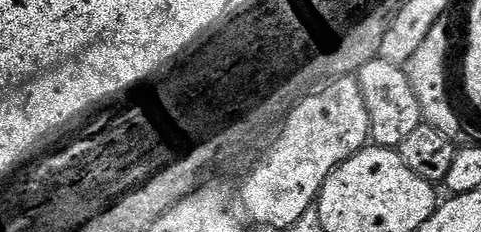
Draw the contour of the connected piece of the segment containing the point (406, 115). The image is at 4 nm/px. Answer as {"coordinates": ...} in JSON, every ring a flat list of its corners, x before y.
{"coordinates":[[374,56,369,62,358,66,355,77,362,93,363,104,367,108,369,121,369,137,372,145,400,148,403,139,415,128,423,125,419,102,411,92,411,84,407,80,404,69,381,56]]}

